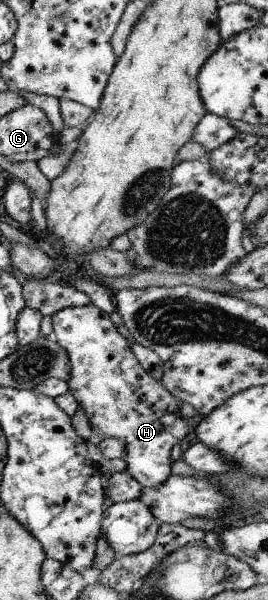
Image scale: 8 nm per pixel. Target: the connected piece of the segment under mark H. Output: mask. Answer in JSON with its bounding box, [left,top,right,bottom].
[49,305,190,487]

